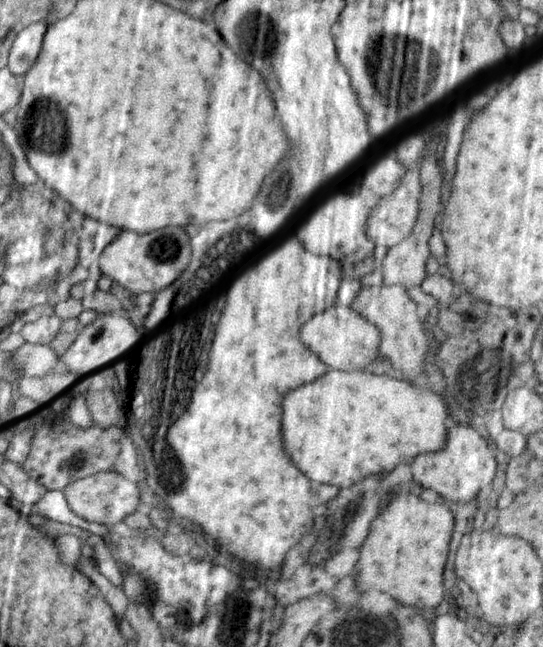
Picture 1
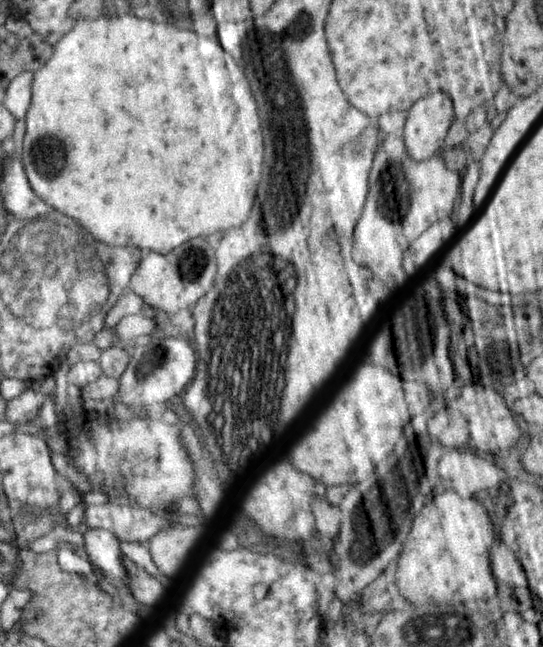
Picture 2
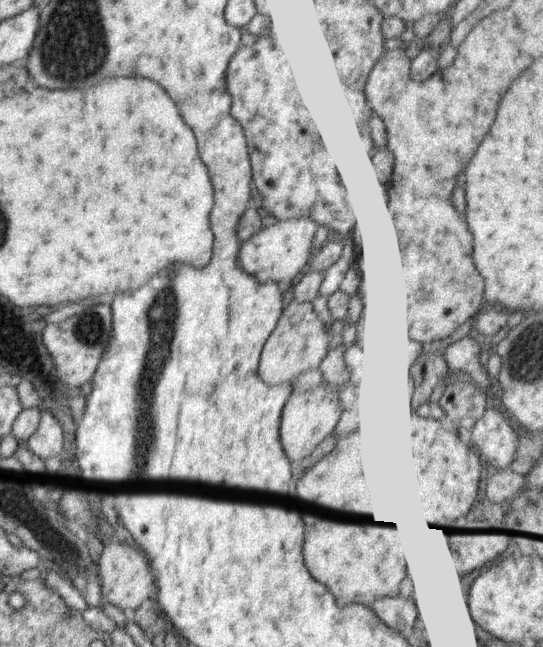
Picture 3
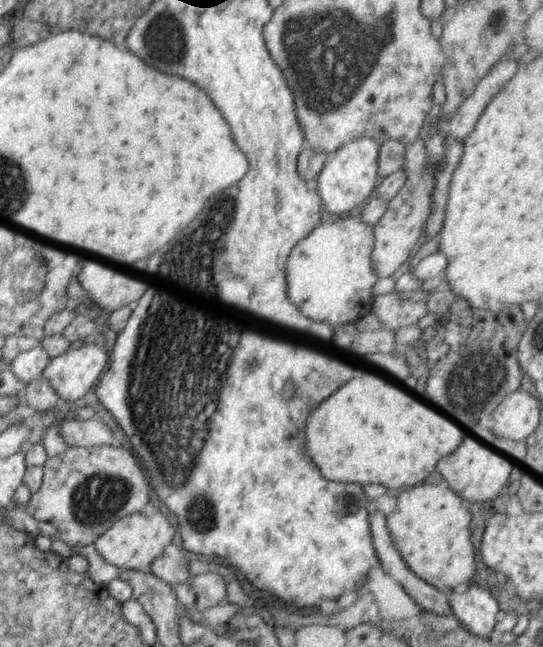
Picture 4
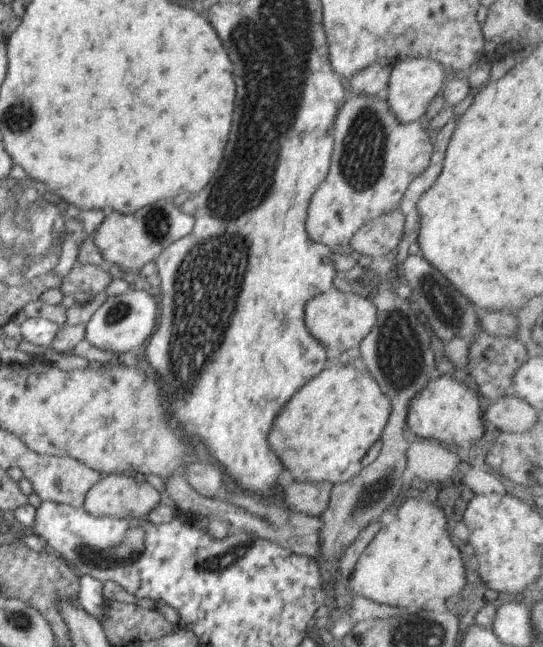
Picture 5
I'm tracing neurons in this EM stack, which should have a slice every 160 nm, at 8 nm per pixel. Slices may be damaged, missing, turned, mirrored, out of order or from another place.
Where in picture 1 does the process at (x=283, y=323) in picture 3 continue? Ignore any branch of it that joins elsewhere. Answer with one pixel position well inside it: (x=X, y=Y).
(x=331, y=216)

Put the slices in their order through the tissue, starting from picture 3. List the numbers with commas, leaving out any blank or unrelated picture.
3, 4, 1, 2, 5

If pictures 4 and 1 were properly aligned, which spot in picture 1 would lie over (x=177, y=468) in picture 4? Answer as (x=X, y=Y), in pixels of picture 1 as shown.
(x=156, y=444)

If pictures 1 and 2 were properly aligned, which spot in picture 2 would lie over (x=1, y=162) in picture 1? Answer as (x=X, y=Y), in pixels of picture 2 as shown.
(x=9, y=207)

